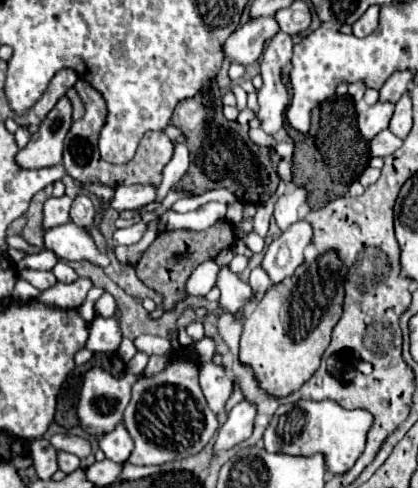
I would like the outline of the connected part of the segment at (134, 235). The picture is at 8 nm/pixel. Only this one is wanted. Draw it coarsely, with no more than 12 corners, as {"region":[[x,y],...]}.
{"region":[[145,213],[141,223],[117,229],[115,245],[135,245],[143,237],[153,213]]}

